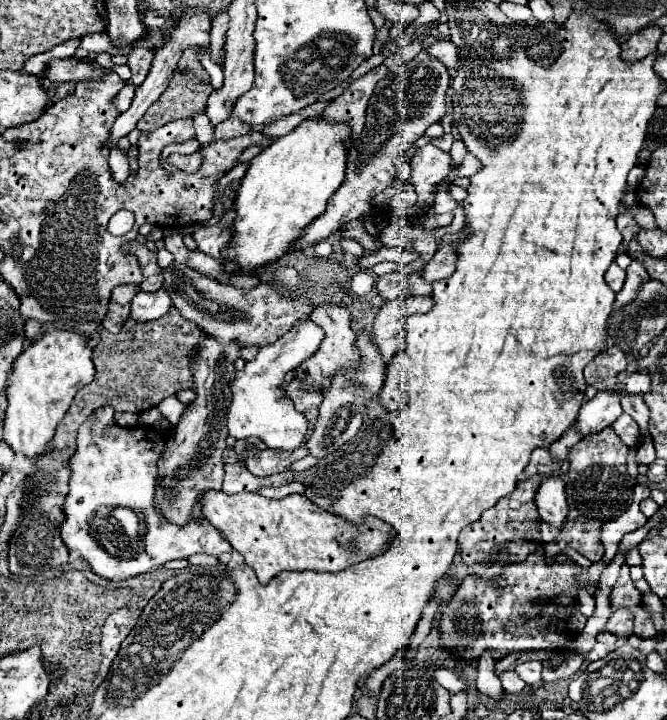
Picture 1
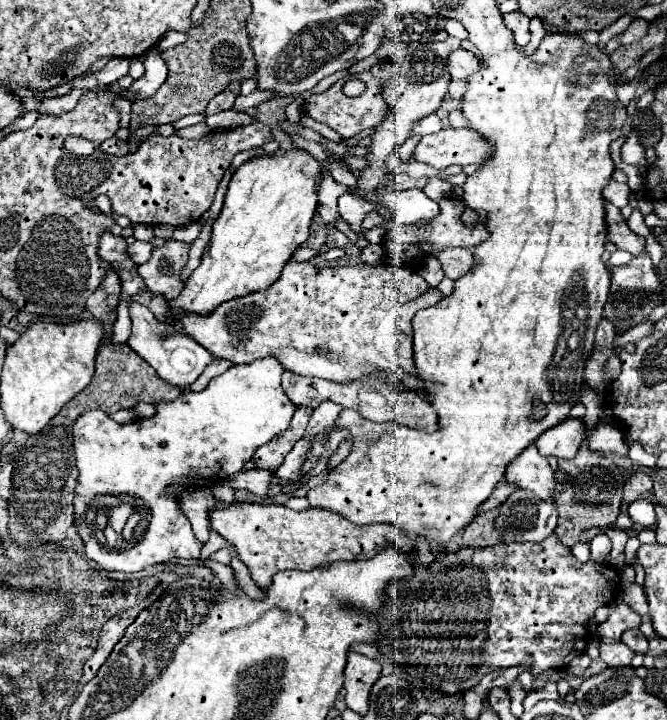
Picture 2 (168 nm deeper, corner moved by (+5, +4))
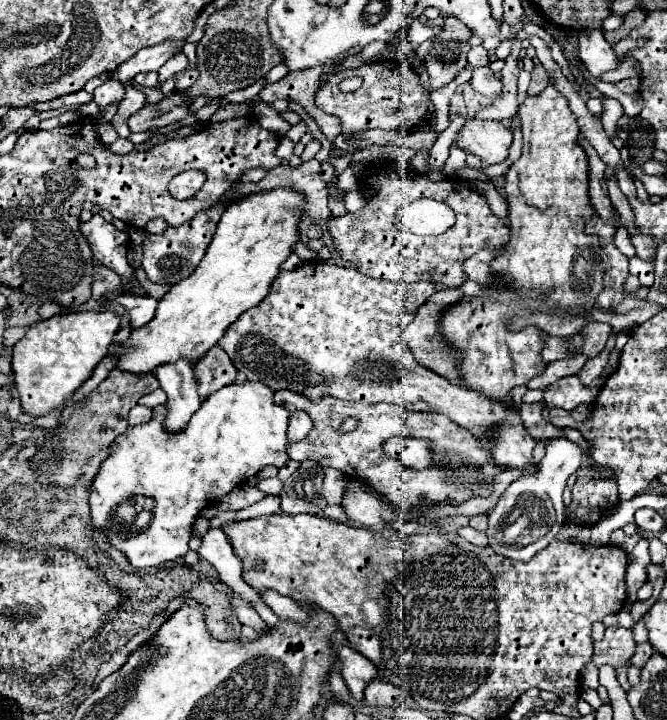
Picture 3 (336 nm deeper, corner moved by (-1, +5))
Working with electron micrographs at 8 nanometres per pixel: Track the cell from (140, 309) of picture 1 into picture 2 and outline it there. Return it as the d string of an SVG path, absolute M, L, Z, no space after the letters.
M127 299L125 303L119 305L117 321L115 321L115 325L113 325L113 337L111 337L113 343L127 343L127 339L129 339L129 313L127 313L127 305L129 305L129 303L131 303L131 301Z

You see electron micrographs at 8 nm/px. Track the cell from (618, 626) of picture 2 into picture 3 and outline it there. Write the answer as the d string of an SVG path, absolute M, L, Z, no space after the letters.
M611 626L605 630L605 638L601 642L595 642L593 662L597 666L601 666L601 664L619 666L625 660L629 660L633 656L633 652L635 652L633 630L623 628L623 626Z

